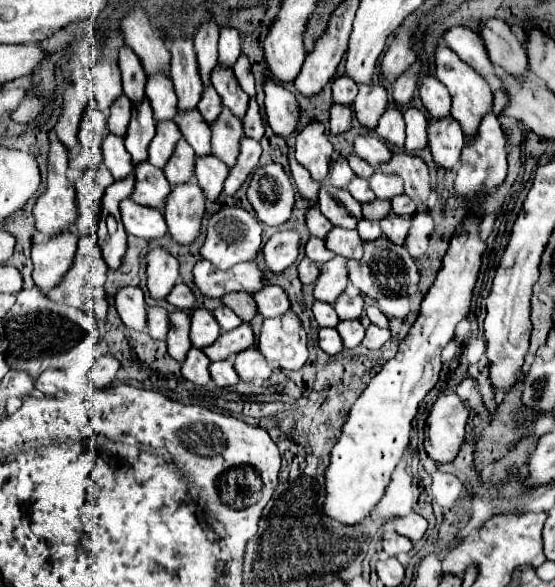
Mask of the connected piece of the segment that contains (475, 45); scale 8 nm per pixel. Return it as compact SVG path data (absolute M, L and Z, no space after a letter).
M457 25L457 27L451 27L445 33L445 39L447 39L447 45L465 63L469 63L471 67L475 67L475 71L479 71L479 75L485 77L485 81L489 83L489 87L495 93L493 113L499 119L501 113L503 113L503 109L509 103L509 97L507 97L507 91L503 89L503 83L501 83L501 79L499 79L499 75L497 75L491 59L489 59L489 53L487 53L487 47L485 47L481 35L475 33L475 31L471 31L471 29L465 29L465 27Z

